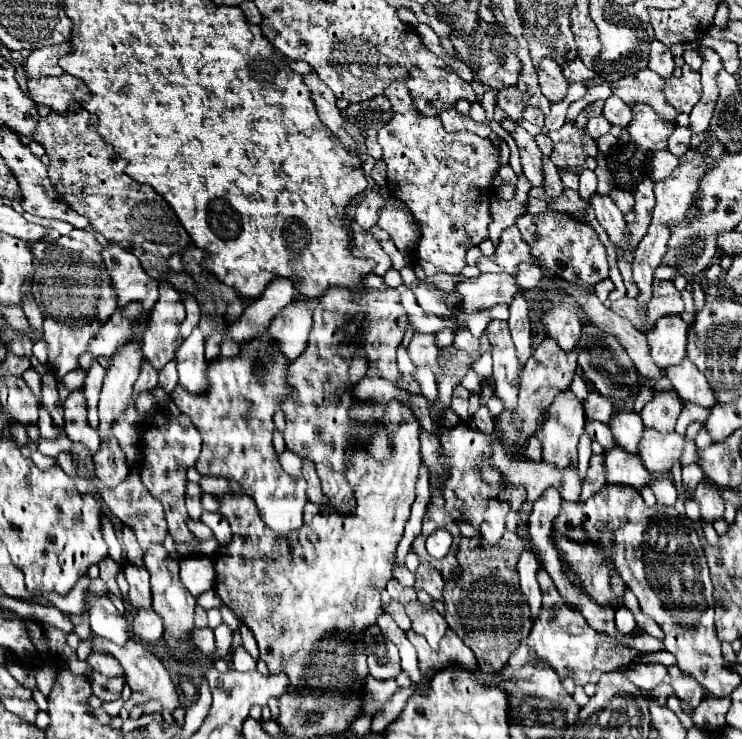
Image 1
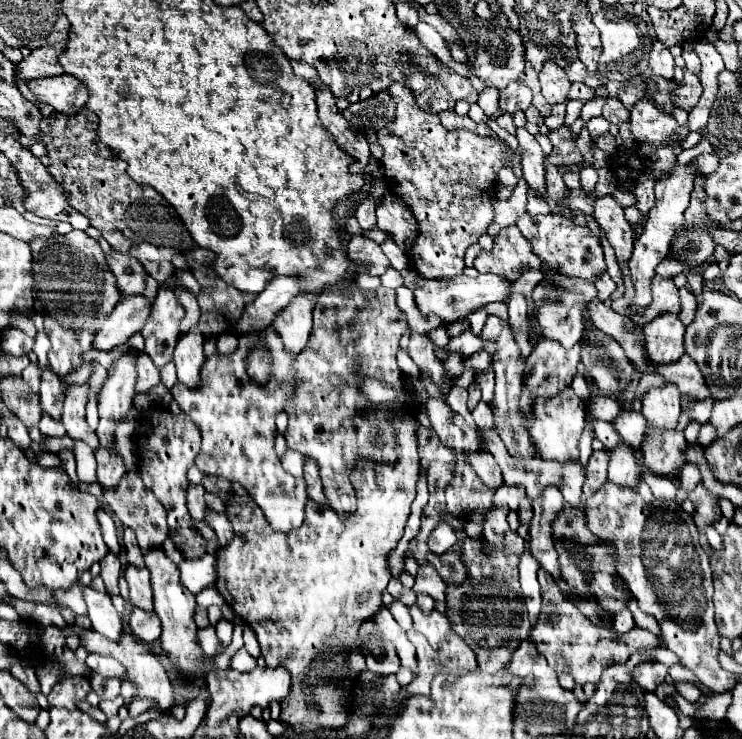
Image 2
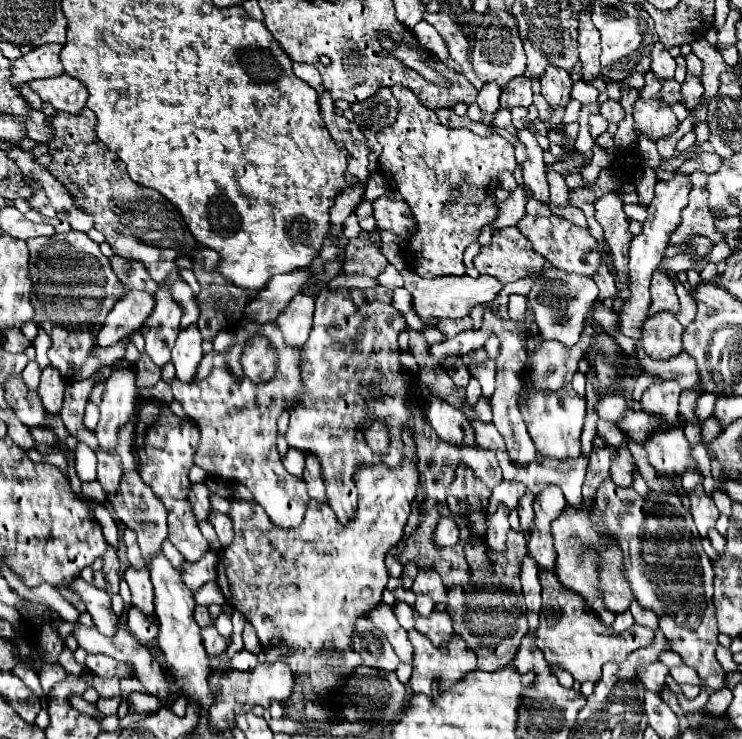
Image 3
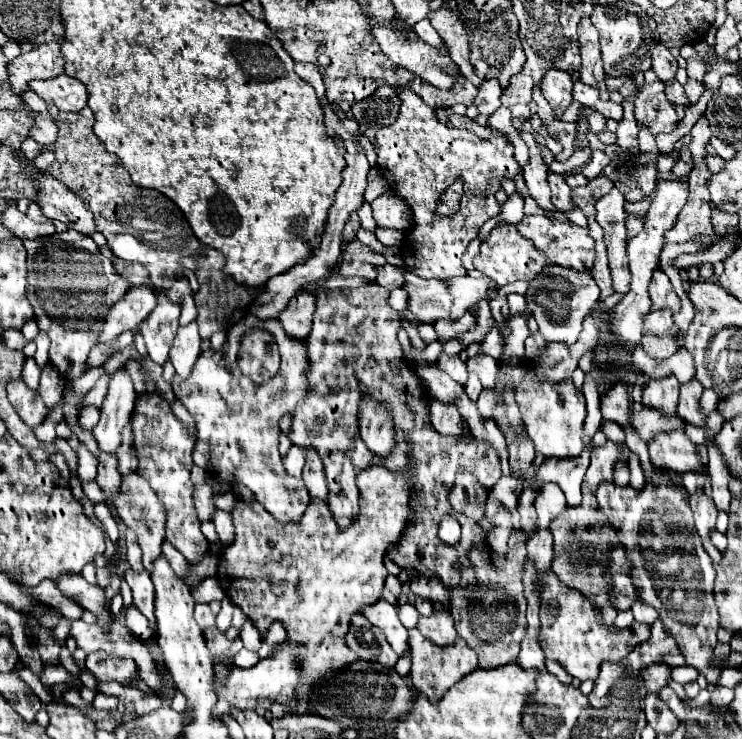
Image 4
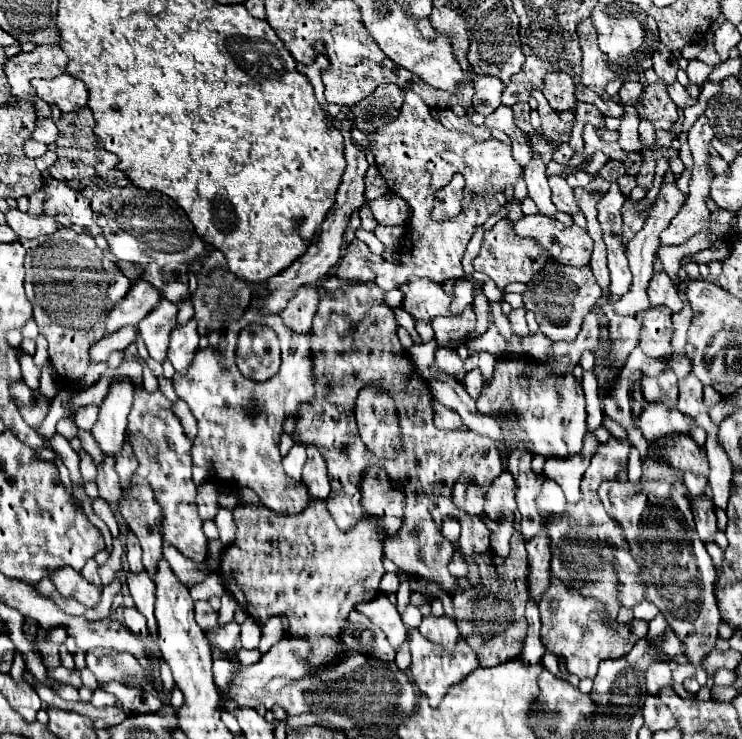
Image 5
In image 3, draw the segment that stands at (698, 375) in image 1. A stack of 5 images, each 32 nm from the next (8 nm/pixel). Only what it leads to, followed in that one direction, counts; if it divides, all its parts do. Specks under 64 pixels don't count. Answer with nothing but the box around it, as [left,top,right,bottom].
[636,347,700,390]

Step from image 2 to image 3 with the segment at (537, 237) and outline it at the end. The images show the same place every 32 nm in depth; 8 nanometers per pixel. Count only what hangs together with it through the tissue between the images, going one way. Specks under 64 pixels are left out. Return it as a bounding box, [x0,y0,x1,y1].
[518,214,600,276]

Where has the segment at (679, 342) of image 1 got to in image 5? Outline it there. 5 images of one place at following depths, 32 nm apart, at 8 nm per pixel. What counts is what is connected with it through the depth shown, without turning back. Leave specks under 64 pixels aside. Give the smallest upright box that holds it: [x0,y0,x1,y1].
[638,306,672,358]

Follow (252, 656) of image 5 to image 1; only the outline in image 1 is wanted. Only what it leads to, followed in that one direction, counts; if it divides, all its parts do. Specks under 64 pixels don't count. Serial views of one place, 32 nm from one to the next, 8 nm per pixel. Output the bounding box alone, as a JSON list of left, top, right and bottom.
[232,646,256,672]

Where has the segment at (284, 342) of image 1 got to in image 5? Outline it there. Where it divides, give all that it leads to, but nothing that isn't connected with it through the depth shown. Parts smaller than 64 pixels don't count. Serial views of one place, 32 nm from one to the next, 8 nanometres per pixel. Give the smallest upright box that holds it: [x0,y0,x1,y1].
[280,284,320,332]

